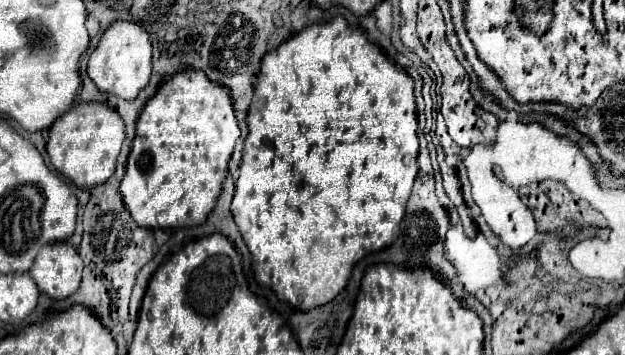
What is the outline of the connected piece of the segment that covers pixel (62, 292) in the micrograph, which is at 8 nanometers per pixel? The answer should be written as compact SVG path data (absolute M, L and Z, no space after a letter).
M66 240L50 242L38 252L30 276L40 292L50 298L66 298L74 294L82 278L82 258L78 250Z

